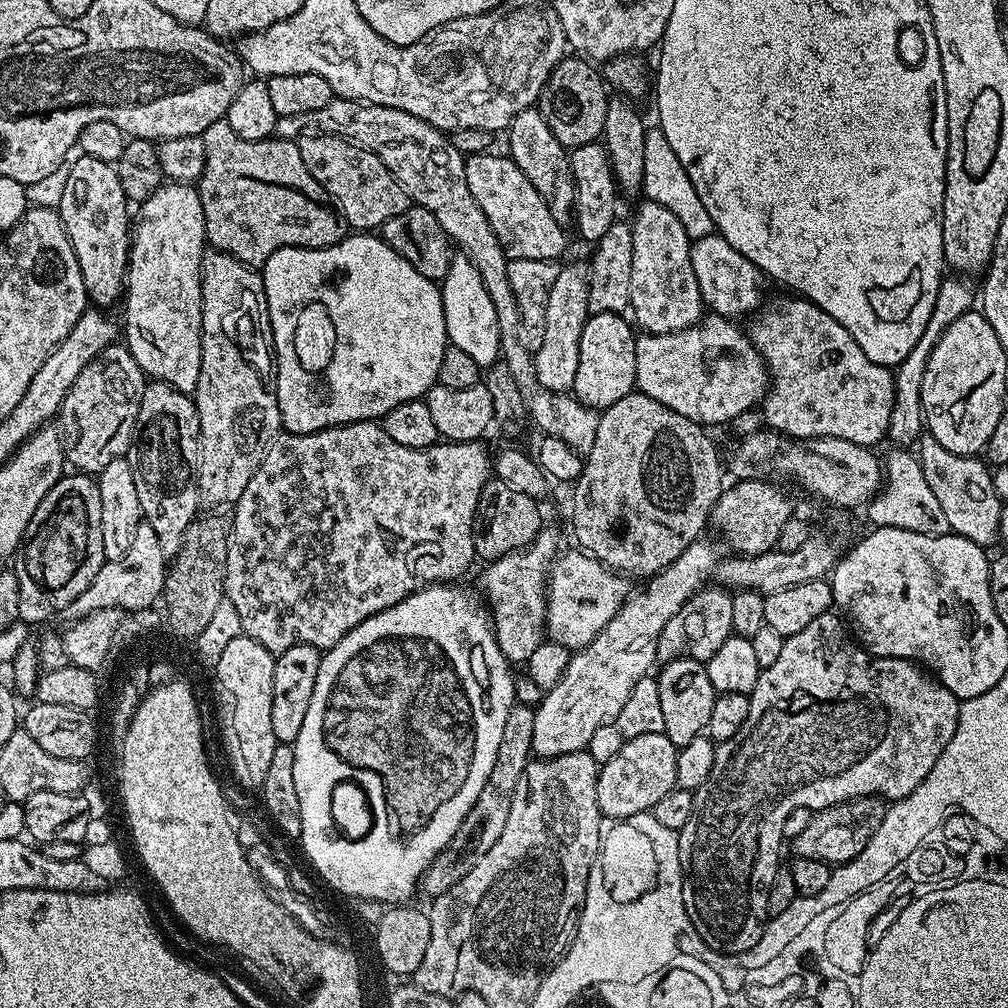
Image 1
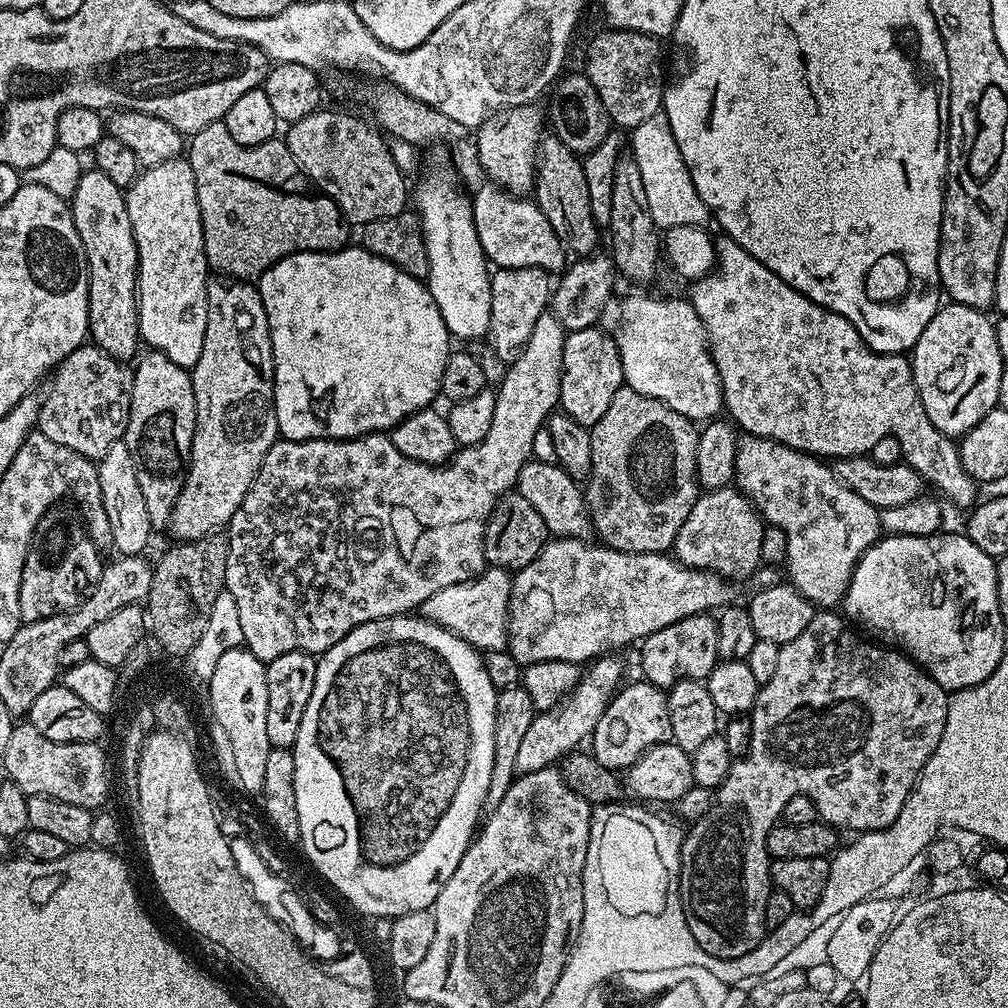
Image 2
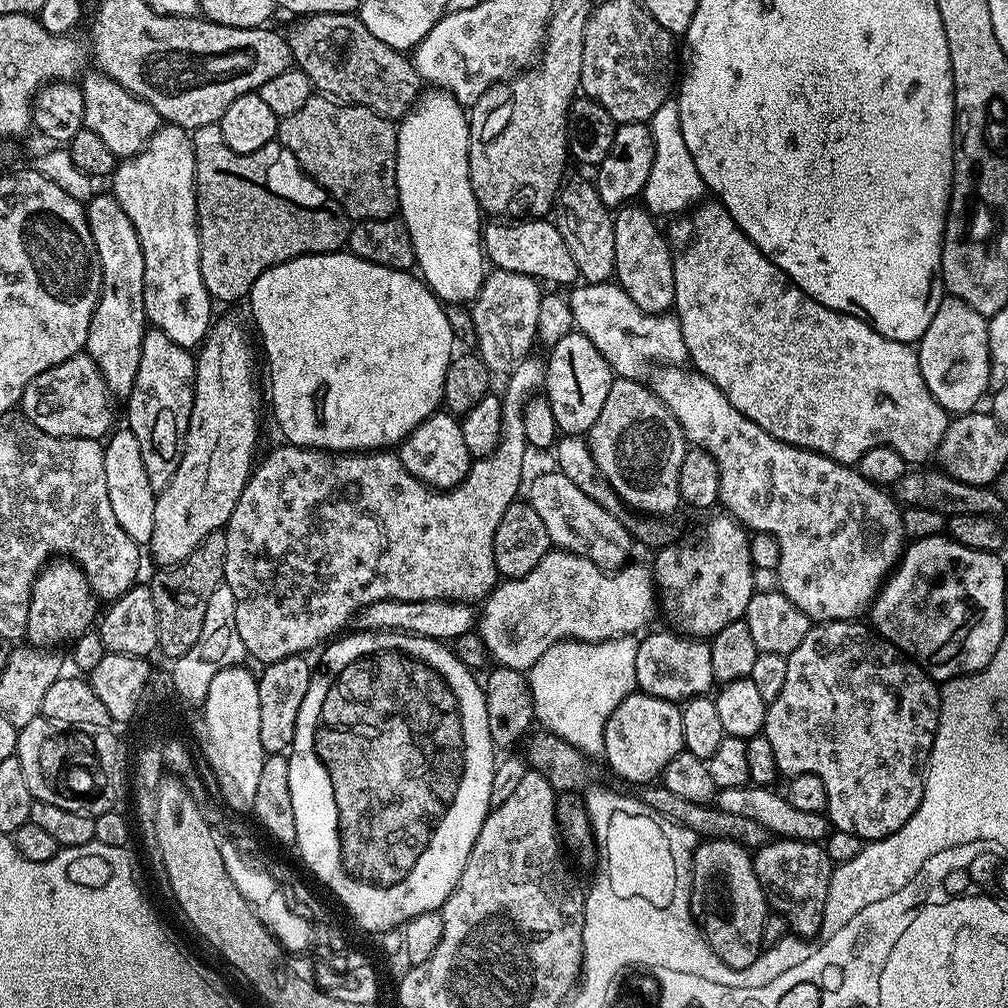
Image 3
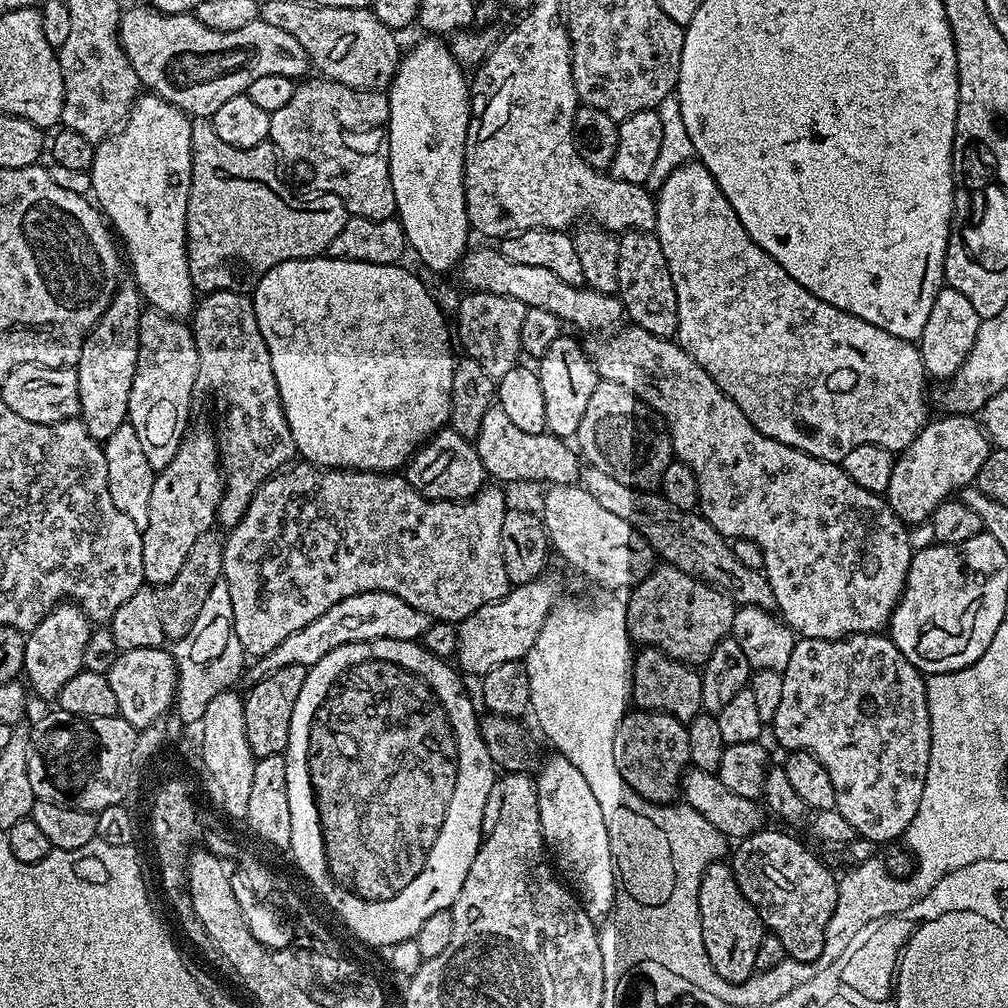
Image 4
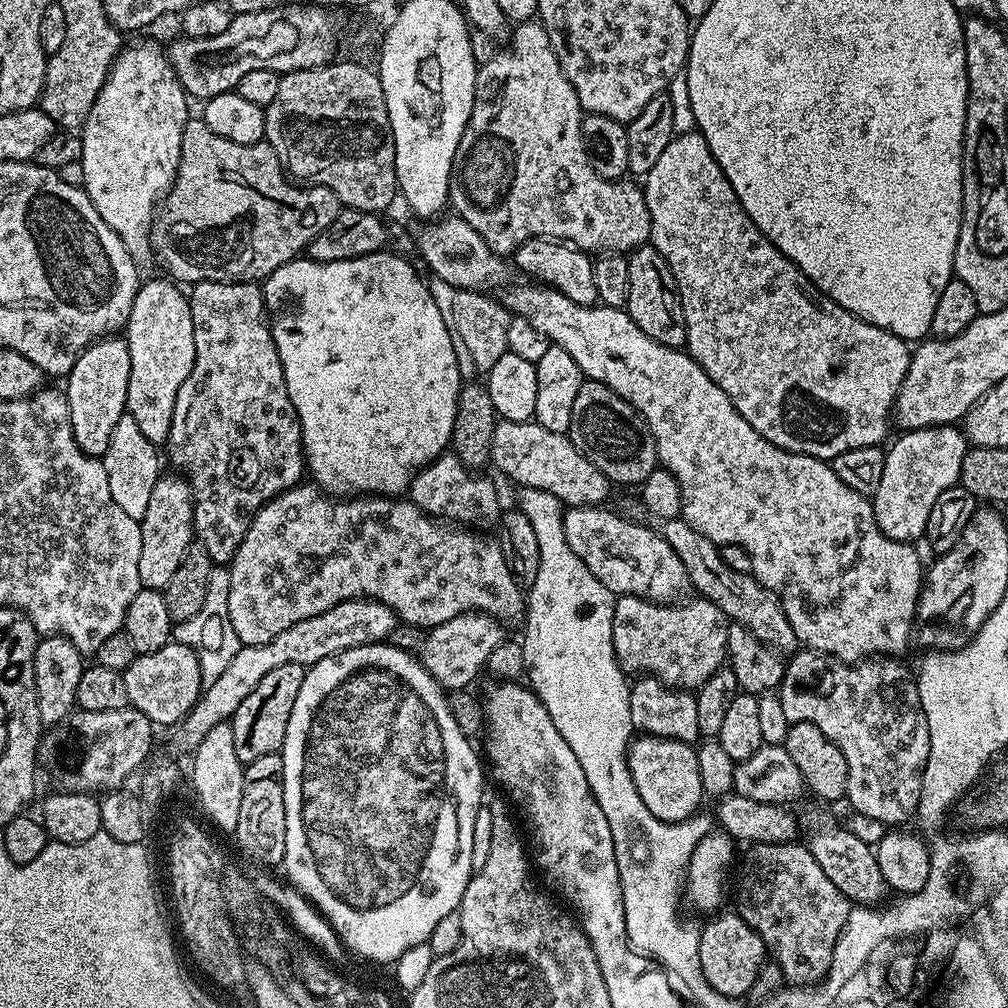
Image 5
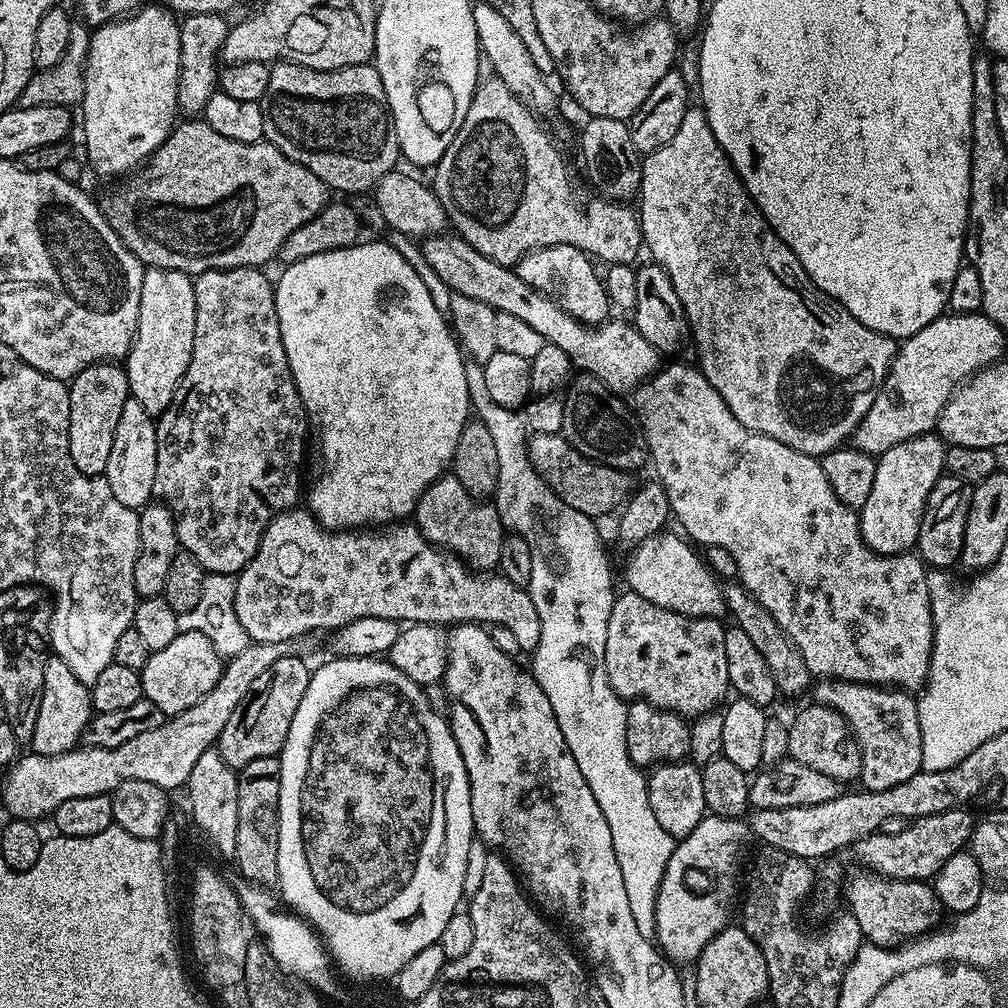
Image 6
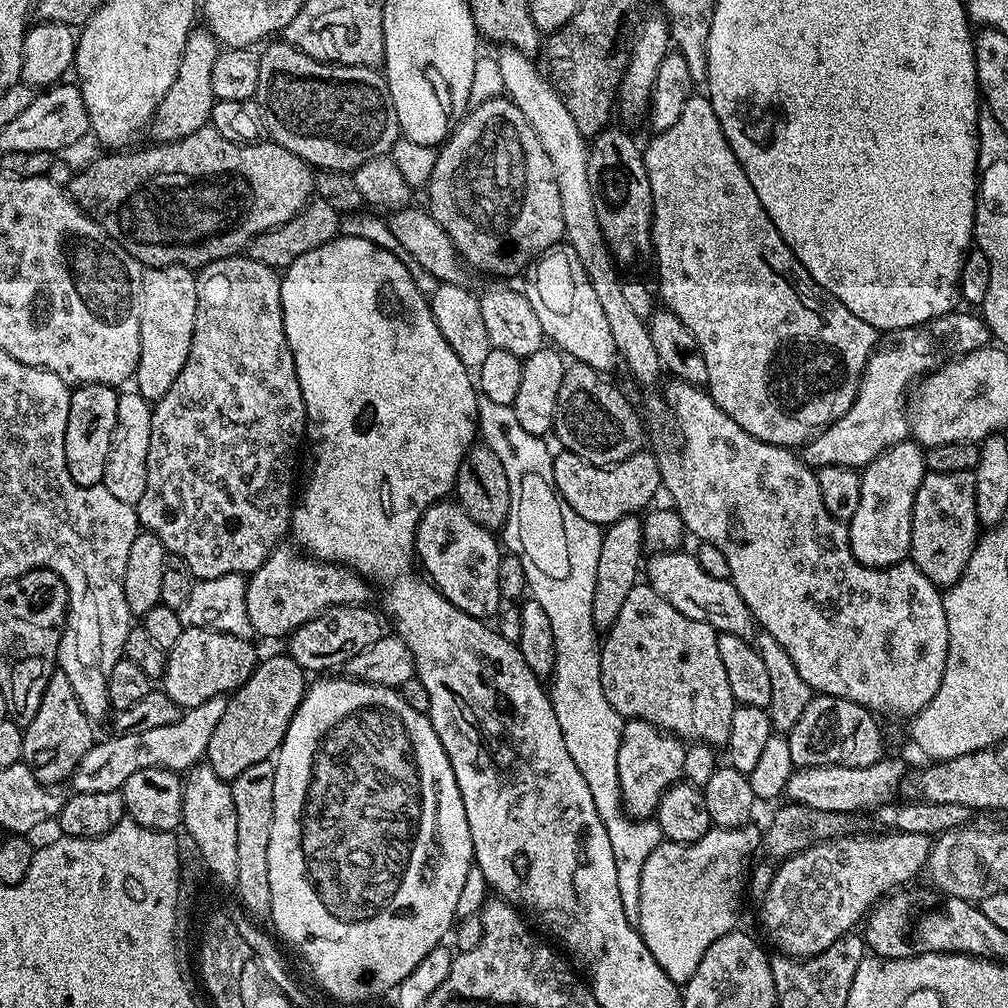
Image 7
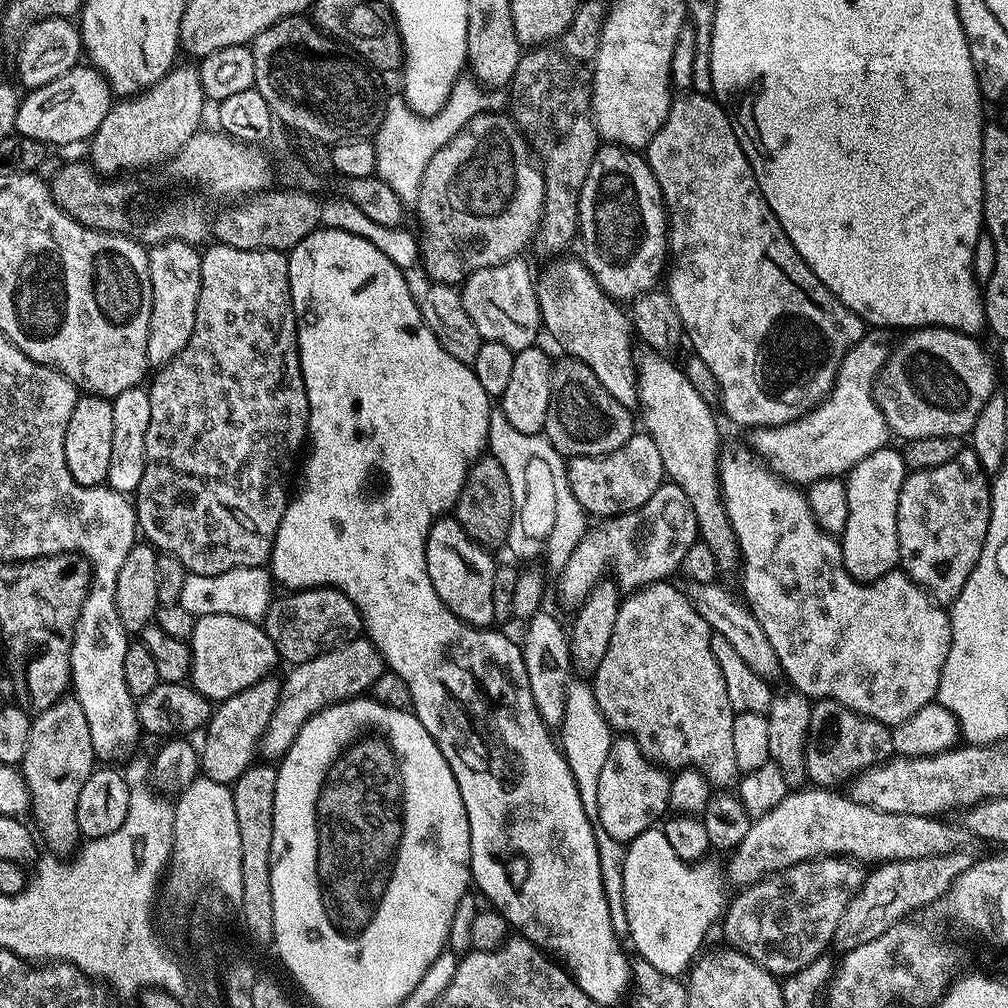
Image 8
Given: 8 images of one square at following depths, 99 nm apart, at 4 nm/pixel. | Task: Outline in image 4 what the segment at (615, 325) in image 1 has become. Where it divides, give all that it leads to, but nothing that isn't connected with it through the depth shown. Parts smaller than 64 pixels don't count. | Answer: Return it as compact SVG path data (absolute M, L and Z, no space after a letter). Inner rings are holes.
M568 334L560 335L546 350L546 354L539 357L538 371L542 382L542 398L546 402L546 429L551 435L561 438L575 437L578 426L582 423L582 414L590 402L590 394L594 394L594 386L598 383L596 368L592 365L591 359L583 343L579 344L574 337Z

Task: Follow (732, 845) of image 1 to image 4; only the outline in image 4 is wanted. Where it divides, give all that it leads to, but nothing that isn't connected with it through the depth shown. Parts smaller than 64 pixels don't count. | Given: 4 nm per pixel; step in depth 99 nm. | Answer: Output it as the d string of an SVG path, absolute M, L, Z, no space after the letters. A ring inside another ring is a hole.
M863 632L840 640L797 639L794 654L786 662L782 699L770 721L770 732L788 752L814 754L834 782L835 809L850 822L862 841L884 844L907 833L918 814L926 770L930 762L932 731L925 677L898 650L891 635ZM728 862L709 864L698 890L698 914L702 918L702 942L706 942L706 954L710 954L710 966L726 978L726 982L746 982L756 972L755 959L759 943L766 933L764 923L758 918L758 910L750 906L746 894L738 888L738 882Z

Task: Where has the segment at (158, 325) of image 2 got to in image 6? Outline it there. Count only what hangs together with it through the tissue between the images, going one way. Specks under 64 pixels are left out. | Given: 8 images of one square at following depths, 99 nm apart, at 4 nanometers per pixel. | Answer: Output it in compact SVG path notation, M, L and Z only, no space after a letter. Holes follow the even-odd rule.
M163 6L157 8L141 7L139 10L109 23L101 24L91 33L92 41L88 47L88 61L84 67L84 98L80 101L79 111L84 111L84 148L88 151L87 163L100 176L124 176L135 173L152 153L162 146L178 120L176 99L180 93L180 26L177 17Z

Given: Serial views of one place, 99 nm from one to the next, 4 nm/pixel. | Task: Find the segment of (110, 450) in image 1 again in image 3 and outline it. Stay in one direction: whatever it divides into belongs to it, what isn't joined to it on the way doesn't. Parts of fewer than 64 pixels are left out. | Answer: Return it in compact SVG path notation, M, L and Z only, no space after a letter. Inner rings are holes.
M81 354L66 358L66 362L34 377L26 386L18 408L25 420L29 420L31 424L38 426L38 430L51 436L61 436L62 438L81 436L87 440L100 440L107 437L114 428L112 425L112 403L114 400L102 378L102 370L98 370L98 366L88 355Z

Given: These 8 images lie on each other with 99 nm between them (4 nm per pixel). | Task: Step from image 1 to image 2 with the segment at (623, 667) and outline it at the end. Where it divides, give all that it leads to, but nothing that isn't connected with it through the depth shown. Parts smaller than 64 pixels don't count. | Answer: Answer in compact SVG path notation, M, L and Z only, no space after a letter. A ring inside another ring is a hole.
M605 654L591 661L576 687L556 707L541 711L534 722L530 722L518 749L517 773L551 768L557 762L563 761L568 753L577 751L583 745L580 744L583 740L585 743L591 737L594 726L598 726L598 718L602 718L606 706L622 684L620 675L624 668L612 656L615 655Z

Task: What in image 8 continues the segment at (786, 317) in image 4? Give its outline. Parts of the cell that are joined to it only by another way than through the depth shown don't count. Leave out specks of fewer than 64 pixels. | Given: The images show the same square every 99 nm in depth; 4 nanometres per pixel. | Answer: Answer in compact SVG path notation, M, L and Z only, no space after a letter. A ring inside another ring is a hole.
M689 91L687 94L680 94L675 97L668 111L666 122L662 122L662 126L658 130L658 134L654 134L654 138L648 144L646 149L646 159L650 170L654 174L654 178L660 187L660 194L664 201L664 206L668 214L668 247L670 249L670 271L667 273L668 285L666 291L675 308L677 321L684 326L686 334L693 346L693 353L710 367L717 379L720 388L720 408L723 409L727 418L738 426L746 428L756 428L755 430L763 430L768 427L776 427L778 425L788 424L792 420L796 420L807 412L806 405L810 396L810 388L808 384L811 382L814 372L825 362L827 356L832 356L834 360L840 359L849 349L866 336L866 325L858 314L854 314L849 308L839 300L832 291L818 278L818 274L814 274L814 270L810 270L810 266L806 266L806 262L802 258L802 254L798 254L798 250L794 250L794 246L790 242L790 238L786 238L786 230L782 230L782 226L778 222L778 218L774 218L774 210L770 210L770 206L766 202L766 198L762 198L762 190L758 186L758 178L754 178L754 170L750 166L750 162L746 158L746 154L742 150L742 146L738 142L738 138L734 134L734 126L730 122L727 112L719 100L711 95L704 95L695 91ZM782 310L786 312L798 312L804 314L808 318L812 318L816 324L820 324L836 344L780 344L776 347L770 345L769 349L764 347L766 340L766 326L770 324L772 318L776 318Z

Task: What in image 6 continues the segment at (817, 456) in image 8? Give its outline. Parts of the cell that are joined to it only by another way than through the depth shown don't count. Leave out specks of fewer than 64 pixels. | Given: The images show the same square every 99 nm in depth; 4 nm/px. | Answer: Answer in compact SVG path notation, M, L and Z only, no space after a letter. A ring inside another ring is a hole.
M957 312L939 316L932 320L930 326L922 326L918 334L908 337L896 349L896 356L892 365L888 367L887 376L883 377L879 385L879 392L874 398L870 410L866 411L856 431L852 433L851 443L863 452L871 456L879 457L890 446L898 446L898 442L906 442L915 436L929 435L935 429L944 413L946 402L952 397L953 392L976 372L983 368L989 368L991 364L997 363L1004 352L1005 329L1000 328L995 322L980 312Z

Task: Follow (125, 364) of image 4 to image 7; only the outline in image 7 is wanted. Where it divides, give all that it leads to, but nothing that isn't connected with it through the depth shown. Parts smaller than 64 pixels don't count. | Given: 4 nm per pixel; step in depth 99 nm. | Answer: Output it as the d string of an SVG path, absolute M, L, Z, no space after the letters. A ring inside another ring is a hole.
M82 384L72 392L66 422L66 466L78 486L95 488L103 481L117 418L118 392L113 385Z

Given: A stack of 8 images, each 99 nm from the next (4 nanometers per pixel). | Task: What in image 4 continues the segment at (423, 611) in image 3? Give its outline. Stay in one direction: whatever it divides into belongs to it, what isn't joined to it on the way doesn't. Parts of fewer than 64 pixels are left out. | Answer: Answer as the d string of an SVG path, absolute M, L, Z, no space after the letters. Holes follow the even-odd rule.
M363 592L350 598L342 598L322 618L314 618L310 626L296 630L282 642L282 646L274 646L270 654L259 657L261 673L277 672L286 666L302 666L309 669L326 654L336 652L338 646L347 644L367 644L386 640L415 640L419 641L428 629L430 617L422 610L410 606L410 602L402 602L398 594L393 592Z

